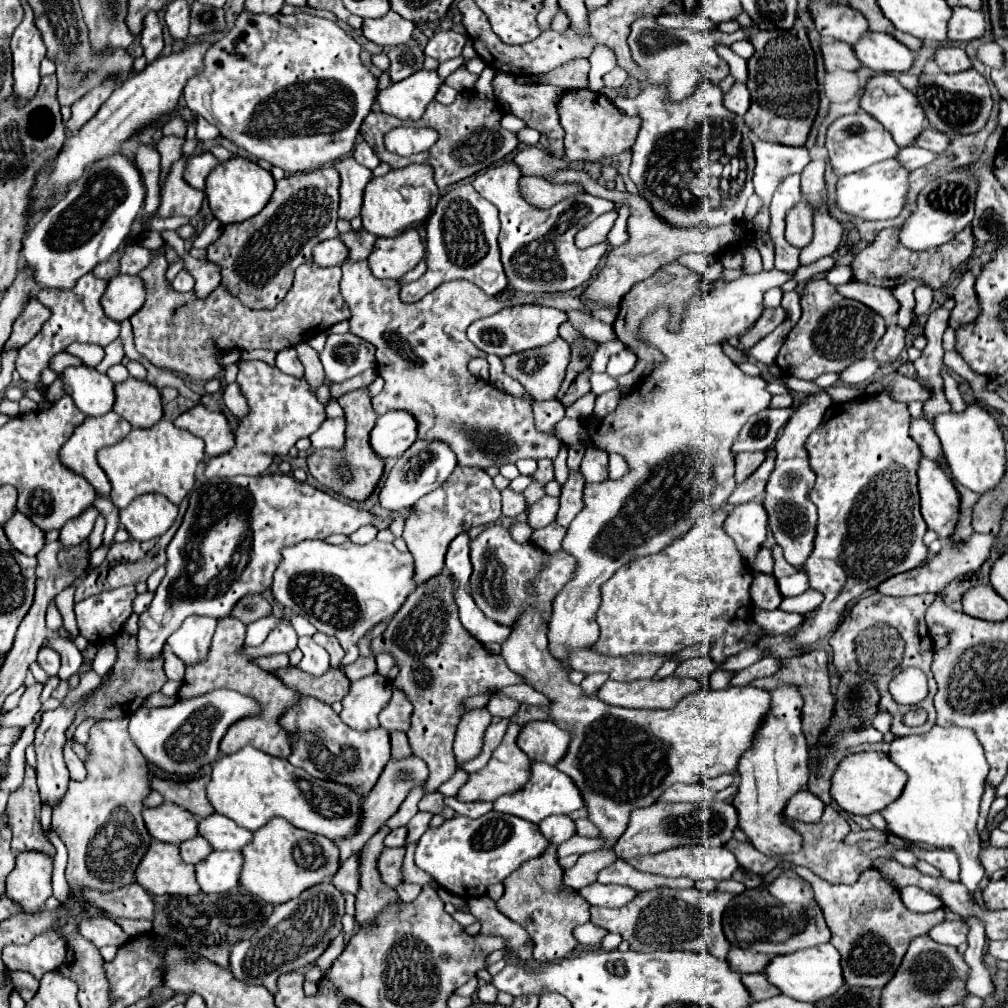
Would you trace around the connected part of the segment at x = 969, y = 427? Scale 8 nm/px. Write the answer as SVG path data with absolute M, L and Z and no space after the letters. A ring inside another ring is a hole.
M972 404L966 406L964 412L946 412L936 416L936 434L940 438L950 472L962 486L984 494L1000 482L1006 466L1006 442L998 422L988 410Z

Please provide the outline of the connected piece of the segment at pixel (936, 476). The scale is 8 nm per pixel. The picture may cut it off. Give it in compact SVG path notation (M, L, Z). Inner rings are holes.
M926 456L918 464L918 492L924 522L930 530L938 532L940 540L946 540L954 532L960 498L950 478Z

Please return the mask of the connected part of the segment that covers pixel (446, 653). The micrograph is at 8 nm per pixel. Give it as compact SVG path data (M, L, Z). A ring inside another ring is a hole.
M448 572L436 576L436 580L428 580L428 584L422 584L406 598L384 634L370 642L374 654L384 650L392 654L400 664L396 686L402 688L414 704L410 718L412 724L406 734L412 752L422 758L430 770L426 794L434 792L458 768L452 752L452 742L460 716L464 714L460 702L476 692L490 694L498 688L522 682L520 676L510 672L502 656L490 656L484 646L462 626L456 604L452 600L452 592L454 584L448 580Z

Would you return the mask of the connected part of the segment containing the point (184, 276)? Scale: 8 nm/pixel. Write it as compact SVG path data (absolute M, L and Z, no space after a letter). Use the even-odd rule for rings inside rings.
M180 270L178 276L174 278L172 286L176 288L176 292L190 292L194 288L194 278L186 270Z

